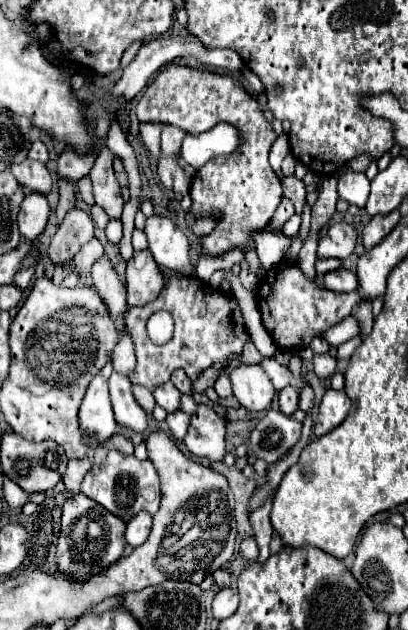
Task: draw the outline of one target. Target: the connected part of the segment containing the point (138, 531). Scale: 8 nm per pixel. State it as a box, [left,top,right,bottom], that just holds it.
[125,513,151,549]

